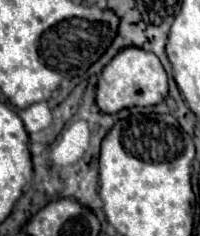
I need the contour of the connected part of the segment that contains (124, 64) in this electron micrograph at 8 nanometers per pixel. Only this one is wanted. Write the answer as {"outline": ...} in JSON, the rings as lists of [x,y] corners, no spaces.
{"outline":[[[134,46],[120,50],[112,58],[112,62],[102,70],[96,88],[96,104],[106,114],[114,114],[122,108],[132,106],[154,106],[160,104],[166,96],[168,96],[168,76],[160,60],[152,52]]]}

